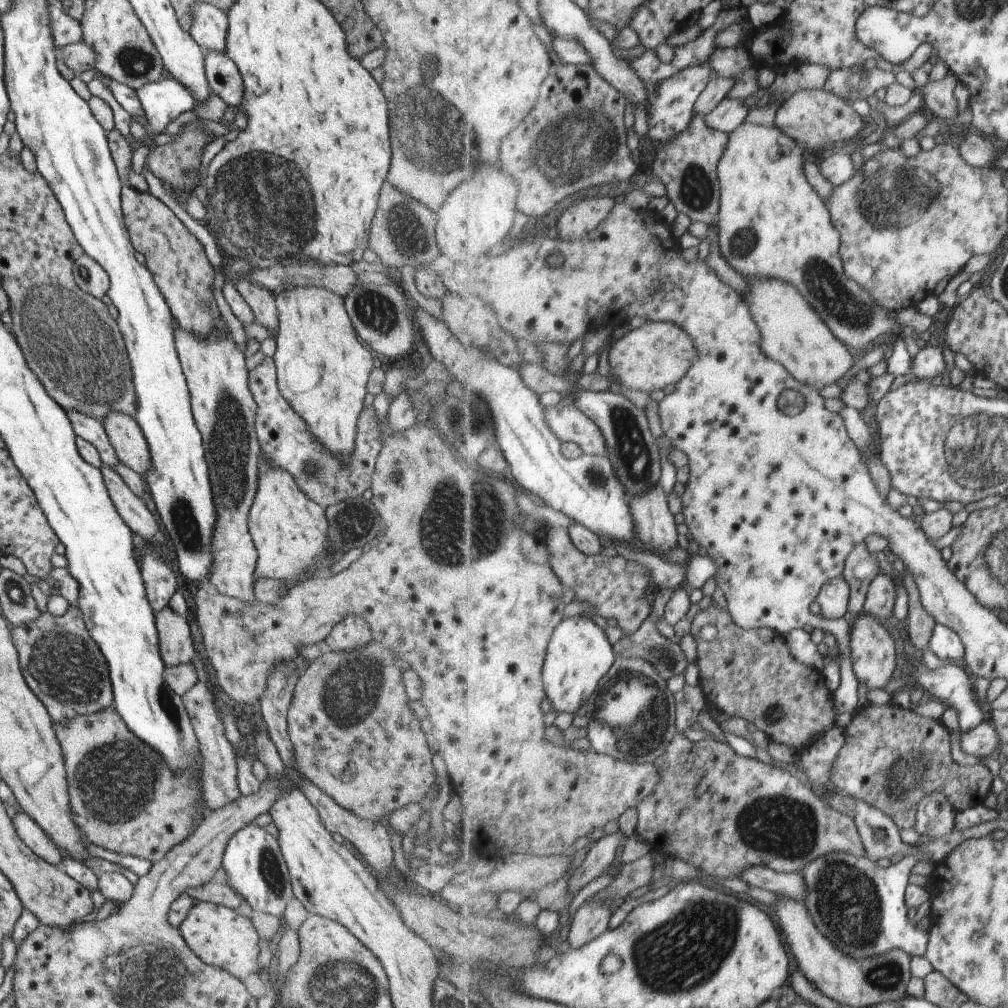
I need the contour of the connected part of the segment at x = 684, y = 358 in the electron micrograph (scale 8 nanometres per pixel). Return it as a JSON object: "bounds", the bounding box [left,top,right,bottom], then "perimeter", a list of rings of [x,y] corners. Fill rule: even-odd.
{"bounds":[608,320,699,393],"perimeter":[[[650,320],[617,340],[608,354],[610,367],[613,368],[611,372],[620,384],[644,393],[679,385],[697,358],[699,352],[691,336],[679,324]]]}

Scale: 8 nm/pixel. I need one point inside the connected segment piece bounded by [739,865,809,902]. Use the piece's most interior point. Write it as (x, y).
(794, 885)

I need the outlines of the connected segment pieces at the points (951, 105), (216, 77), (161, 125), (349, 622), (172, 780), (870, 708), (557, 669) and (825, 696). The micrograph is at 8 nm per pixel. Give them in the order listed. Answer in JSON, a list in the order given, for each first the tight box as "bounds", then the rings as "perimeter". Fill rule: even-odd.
[{"bounds":[917,70,959,120],"perimeter":[[[950,70],[942,80],[928,80],[925,86],[917,91],[922,98],[923,108],[940,120],[955,119],[959,114],[959,104],[953,94],[957,83],[958,79]]]},{"bounds":[204,50,244,107],"perimeter":[[[204,50],[204,75],[208,90],[221,98],[226,106],[238,107],[244,86],[235,63],[224,53]]]},{"bounds":[130,77,195,151],"perimeter":[[[173,77],[161,78],[135,90],[144,112],[145,136],[142,139],[135,139],[130,144],[132,151],[141,145],[153,145],[154,141],[151,138],[155,134],[162,133],[176,116],[191,110],[195,105],[188,90]]]},{"bounds":[324,614,371,652],"perimeter":[[[353,614],[331,626],[331,632],[325,636],[324,641],[332,652],[357,650],[371,641],[371,634],[367,622]]]},{"bounds":[52,707,203,863],"perimeter":[[[112,707],[85,716],[75,716],[67,722],[53,723],[52,726],[65,764],[71,818],[92,845],[121,856],[137,856],[153,863],[161,860],[163,854],[175,844],[188,838],[202,822],[203,810],[199,806],[202,782],[189,770],[183,772],[183,777],[173,776],[161,756],[145,742],[139,741],[135,734],[131,734]]]},{"bounds":[831,702,993,831],"perimeter":[[[891,702],[881,706],[877,704],[863,706],[852,715],[852,721],[845,730],[845,746],[831,770],[833,774],[831,782],[835,784],[837,794],[862,799],[869,805],[875,806],[889,815],[901,831],[916,828],[919,804],[931,792],[943,792],[957,812],[963,812],[977,805],[985,805],[991,794],[993,778],[987,767],[965,767],[954,762],[949,744],[950,730],[941,721],[919,716],[913,707],[905,710]]]},{"bounds":[542,615,616,716],"perimeter":[[[576,615],[563,620],[551,638],[542,671],[546,696],[554,712],[575,716],[577,710],[597,692],[599,682],[613,668],[616,657],[606,632],[591,618]]]},{"bounds":[690,603,839,753],"perimeter":[[[712,603],[705,610],[698,611],[692,621],[690,635],[697,643],[697,663],[700,669],[700,684],[710,704],[715,705],[728,716],[747,718],[758,730],[765,732],[770,740],[777,744],[785,744],[801,753],[813,746],[835,726],[835,718],[839,715],[835,708],[834,693],[827,688],[825,676],[821,670],[811,668],[799,662],[787,644],[785,635],[777,633],[773,628],[753,628],[746,630],[735,622],[727,606],[715,607]],[[713,624],[718,629],[718,636],[712,642],[701,638],[701,630]]]}]

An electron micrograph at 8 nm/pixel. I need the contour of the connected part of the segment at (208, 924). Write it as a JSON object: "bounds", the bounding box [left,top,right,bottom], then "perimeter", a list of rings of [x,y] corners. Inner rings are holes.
{"bounds":[177,900,258,981],"perimeter":[[[195,900],[177,930],[186,946],[203,964],[221,968],[239,981],[253,972],[258,972],[257,932],[253,930],[248,918],[238,914],[237,910],[225,908],[221,904]]]}

